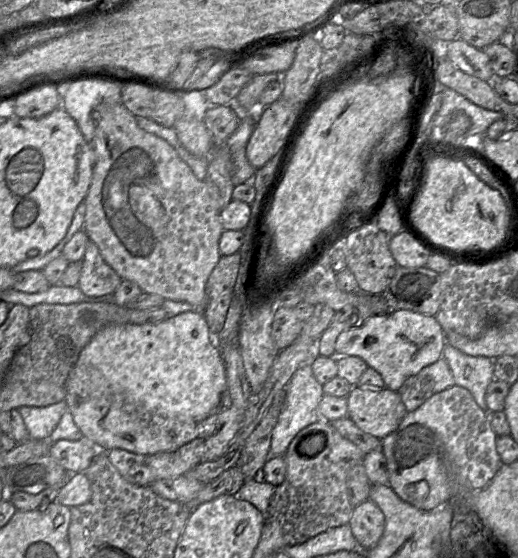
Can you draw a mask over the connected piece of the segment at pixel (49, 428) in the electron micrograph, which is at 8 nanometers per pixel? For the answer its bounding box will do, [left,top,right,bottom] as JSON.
[17,401,68,441]

